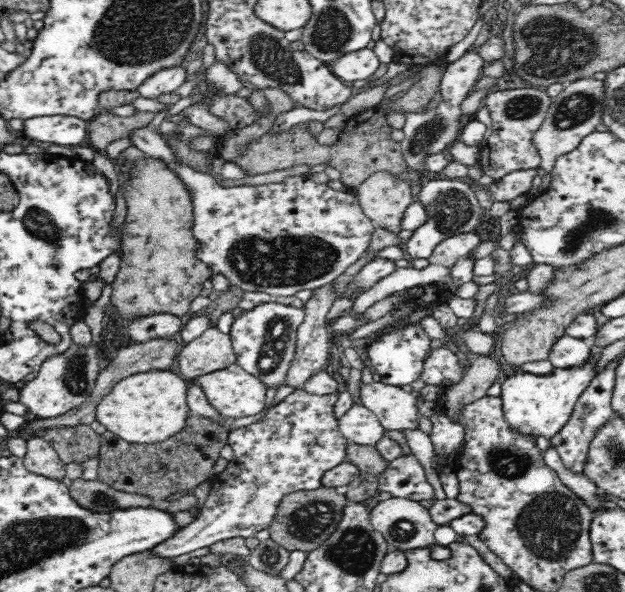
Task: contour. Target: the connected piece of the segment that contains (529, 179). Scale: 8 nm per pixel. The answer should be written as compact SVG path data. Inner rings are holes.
M540 167L528 168L528 170L518 170L504 176L500 181L494 181L490 185L492 190L492 199L494 201L508 202L518 196L531 191L534 178L538 176Z

